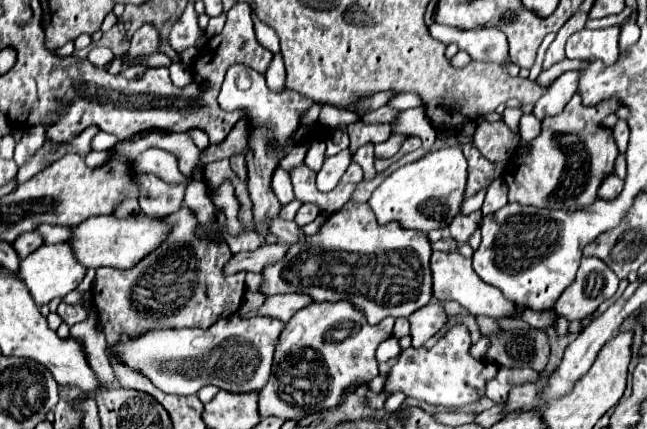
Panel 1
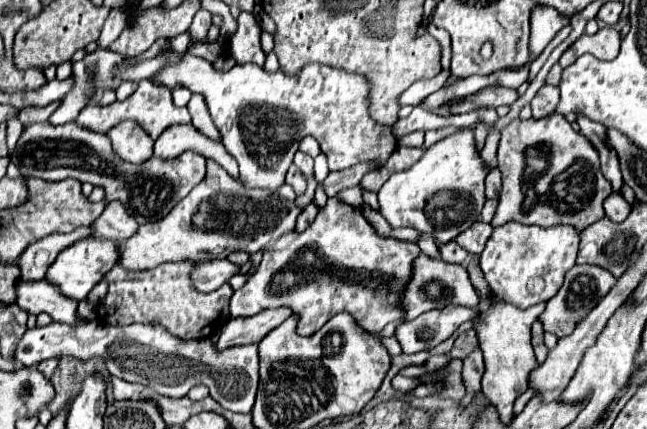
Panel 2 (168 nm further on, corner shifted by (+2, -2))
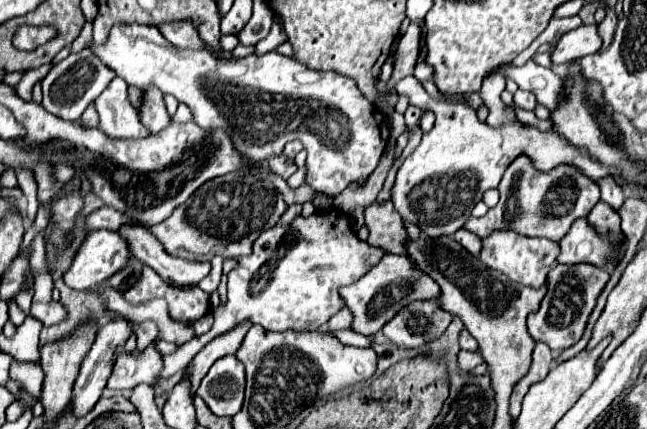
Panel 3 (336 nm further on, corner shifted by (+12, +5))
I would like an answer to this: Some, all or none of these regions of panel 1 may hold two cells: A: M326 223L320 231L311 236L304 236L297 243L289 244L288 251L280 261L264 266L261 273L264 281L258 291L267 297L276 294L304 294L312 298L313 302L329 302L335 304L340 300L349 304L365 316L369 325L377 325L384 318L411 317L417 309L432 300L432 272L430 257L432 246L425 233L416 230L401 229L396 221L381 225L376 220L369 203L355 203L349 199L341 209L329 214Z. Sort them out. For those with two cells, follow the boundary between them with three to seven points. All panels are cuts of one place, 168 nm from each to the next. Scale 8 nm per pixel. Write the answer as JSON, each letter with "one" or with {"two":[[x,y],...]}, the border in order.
{"A":"one"}

